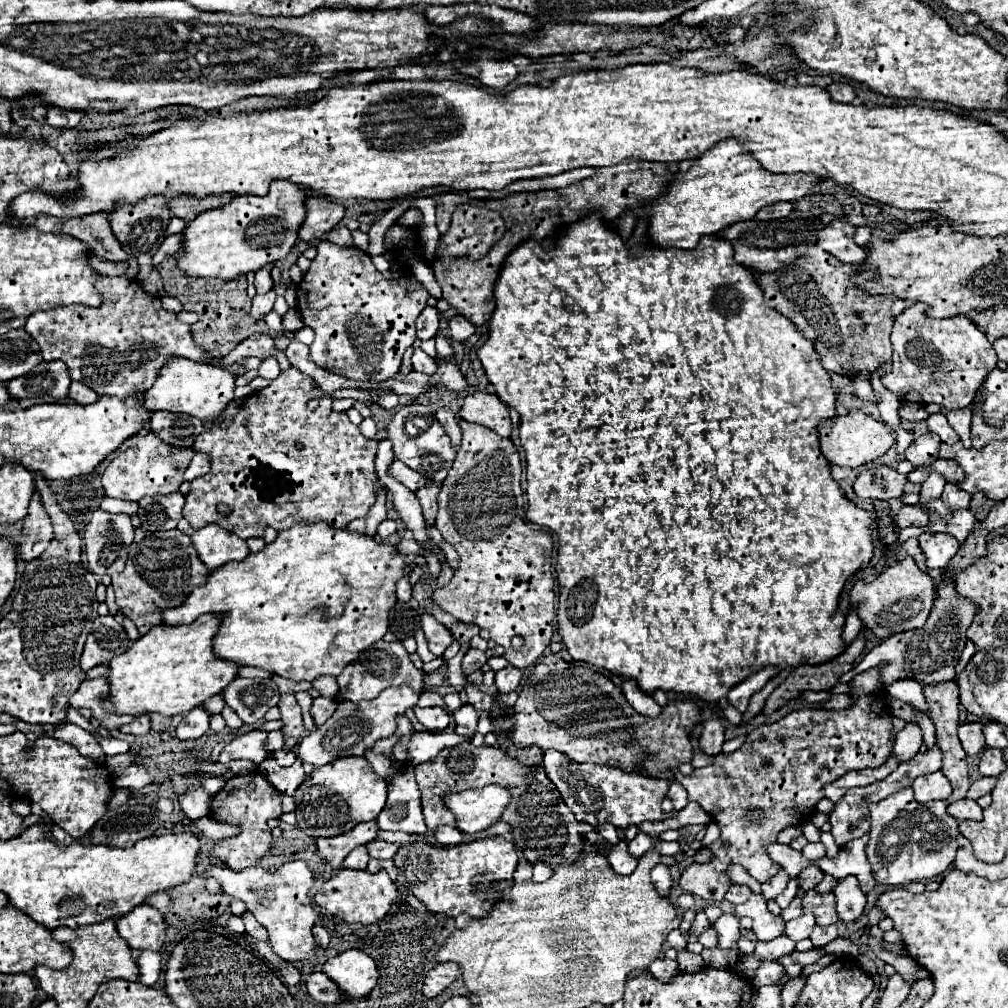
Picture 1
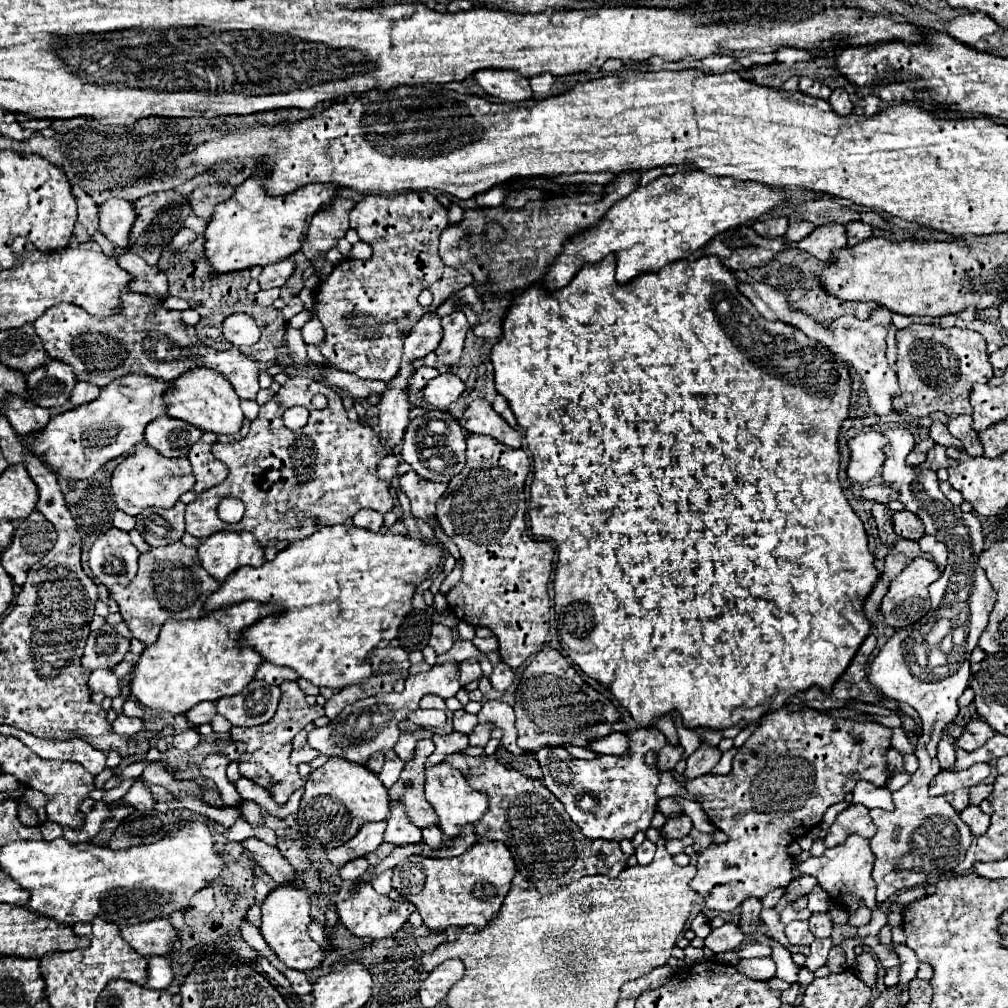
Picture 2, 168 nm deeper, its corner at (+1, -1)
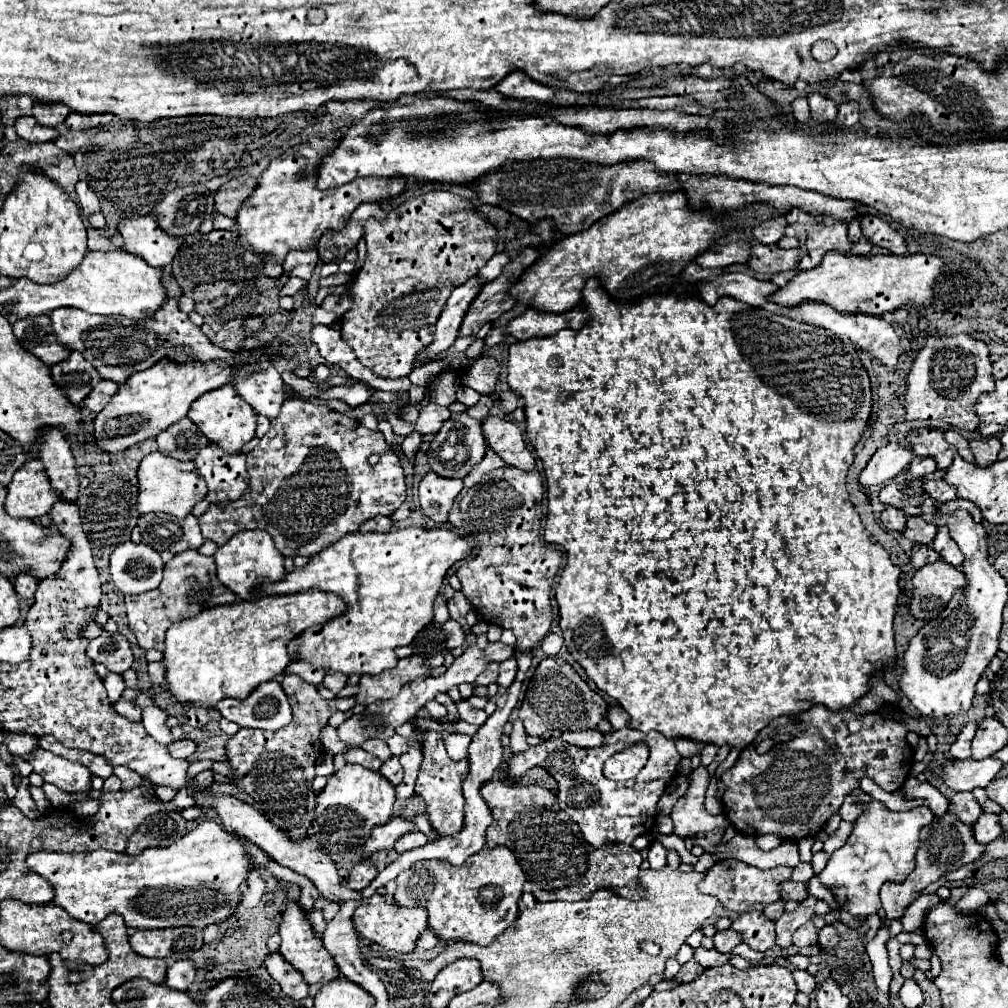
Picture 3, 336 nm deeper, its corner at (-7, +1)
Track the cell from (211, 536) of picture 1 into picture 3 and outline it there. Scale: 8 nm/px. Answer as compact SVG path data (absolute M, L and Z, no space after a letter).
M243 530L235 534L225 546L219 546L215 552L215 564L217 564L217 578L237 596L243 600L251 598L251 590L261 584L263 580L281 580L285 576L283 568L283 556L279 550L275 550L273 538L265 534L265 530Z

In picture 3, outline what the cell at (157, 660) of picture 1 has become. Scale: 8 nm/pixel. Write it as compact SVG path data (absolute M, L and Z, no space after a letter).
M311 590L311 592L299 592L299 594L285 594L285 596L261 596L261 598L255 598L255 600L239 600L235 604L229 604L229 606L217 606L213 610L205 610L203 614L199 614L197 618L193 620L183 620L183 622L177 622L173 624L169 630L167 630L167 638L165 638L165 652L163 652L163 666L165 666L165 692L169 694L171 700L175 702L181 702L181 704L191 704L191 706L215 706L219 700L223 698L247 698L247 694L251 694L261 682L267 682L269 678L275 678L277 674L281 674L281 670L285 670L285 666L293 660L287 652L287 642L295 636L295 634L301 634L305 628L309 626L315 626L315 624L321 624L321 622L327 622L335 616L339 616L343 612L343 604L341 604L341 598L337 598L335 594L325 594L325 592L319 592L319 590Z

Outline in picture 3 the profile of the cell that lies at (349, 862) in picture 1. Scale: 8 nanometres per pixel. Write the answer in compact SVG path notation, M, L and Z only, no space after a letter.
M359 862L359 864L355 864L353 868L351 868L351 872L349 872L349 878L347 878L347 886L351 888L351 890L363 890L373 878L377 876L377 868L373 866L373 864L369 864L369 862Z

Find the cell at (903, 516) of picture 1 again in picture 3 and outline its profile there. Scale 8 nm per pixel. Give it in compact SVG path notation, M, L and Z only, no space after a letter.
M909 516L907 518L907 526L903 530L903 536L909 538L911 542L931 544L935 534L937 534L937 528L933 524L929 524L929 522L923 522L921 516Z

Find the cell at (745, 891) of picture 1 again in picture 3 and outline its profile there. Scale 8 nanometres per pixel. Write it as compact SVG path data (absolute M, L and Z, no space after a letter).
M749 910L741 914L733 922L733 930L737 930L743 942L753 950L765 952L775 946L775 924L761 910Z

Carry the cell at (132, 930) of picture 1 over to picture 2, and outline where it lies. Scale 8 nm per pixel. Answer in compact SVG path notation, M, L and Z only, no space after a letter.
M155 918L151 922L125 926L121 930L121 936L137 954L151 958L169 954L169 950L173 948L173 940L177 938L177 930L173 928L171 920Z

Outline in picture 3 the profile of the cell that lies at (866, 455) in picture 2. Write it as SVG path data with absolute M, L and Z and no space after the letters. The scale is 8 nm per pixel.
M897 442L881 446L881 448L877 448L877 452L871 456L867 466L859 474L859 482L863 486L883 484L885 480L891 480L899 472L907 470L911 458L913 458L911 450L901 446L901 444L897 444Z

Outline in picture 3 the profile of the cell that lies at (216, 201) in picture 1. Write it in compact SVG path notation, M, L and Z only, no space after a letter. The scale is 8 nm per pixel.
M239 186L239 188L219 188L215 192L215 210L227 218L235 218L237 210L241 208L241 202L253 192L251 186Z

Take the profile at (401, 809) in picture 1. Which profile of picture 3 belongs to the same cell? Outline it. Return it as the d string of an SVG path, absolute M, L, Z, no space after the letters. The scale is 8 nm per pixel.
M419 830L415 832L407 832L403 834L397 842L395 842L395 850L401 854L405 850L413 850L413 848L419 848L419 846L425 846L429 842L429 838L425 834L421 834Z

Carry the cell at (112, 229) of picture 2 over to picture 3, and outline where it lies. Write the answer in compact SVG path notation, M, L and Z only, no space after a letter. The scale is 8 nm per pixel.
M153 214L139 216L139 218L123 218L117 226L119 234L123 236L125 250L131 254L141 256L149 266L169 266L177 246L181 246L183 238L173 238L165 234Z

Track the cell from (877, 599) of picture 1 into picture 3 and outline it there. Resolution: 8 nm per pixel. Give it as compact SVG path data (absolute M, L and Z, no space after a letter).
M937 560L925 564L913 574L909 612L919 620L937 618L959 586L965 586L965 574L951 564Z

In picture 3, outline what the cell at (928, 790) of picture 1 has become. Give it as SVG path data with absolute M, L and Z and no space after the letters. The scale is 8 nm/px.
M995 758L985 760L955 760L947 762L941 770L943 782L955 792L967 792L977 786L987 786L1003 764Z

